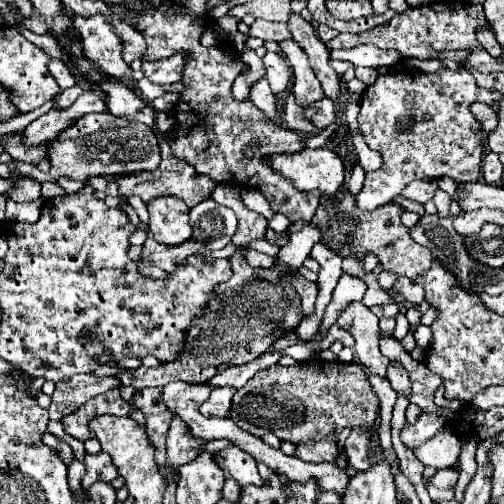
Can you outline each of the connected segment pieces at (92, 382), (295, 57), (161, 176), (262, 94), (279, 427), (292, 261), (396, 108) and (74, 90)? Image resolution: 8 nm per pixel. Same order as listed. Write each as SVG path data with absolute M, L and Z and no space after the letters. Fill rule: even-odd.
M82 373L70 381L58 383L52 395L52 405L48 409L50 420L60 420L70 413L74 413L80 405L90 401L96 395L110 391L110 387L120 387L118 377L104 375L98 377L94 373ZM55 404L61 404L57 406Z
M292 39L280 41L280 51L286 55L286 59L292 65L294 71L294 95L296 95L296 103L306 107L312 101L324 98L322 85L318 81L318 77L314 75L310 63L308 63L308 55L302 51L302 47L298 47L298 43L294 43Z
M162 137L160 141L160 153L162 153L162 161L158 165L158 171L152 173L138 173L138 175L126 175L122 177L120 183L120 193L122 195L138 195L144 203L148 203L152 197L160 197L160 195L174 195L180 197L188 207L198 205L204 199L210 199L216 183L214 179L210 179L208 175L202 175L198 171L194 171L194 167L190 167L190 163L182 163L182 159L178 159L172 151L170 151L170 141L172 137Z
M266 77L260 79L258 85L252 87L252 91L250 91L250 101L252 101L260 111L264 111L268 119L274 119L274 117L276 117L276 99L274 99L274 93L270 91L270 87L268 87Z
M300 361L294 367L282 367L282 365L272 365L264 371L258 371L242 389L236 391L230 407L230 419L238 423L244 431L264 437L266 433L274 433L280 441L290 441L290 443L310 443L314 439L324 439L334 431L334 437L338 439L342 429L372 429L378 419L378 409L380 401L374 395L366 369L358 361L342 363L342 361Z
M308 223L302 231L290 235L288 245L284 245L278 253L278 261L290 265L292 269L298 269L302 265L302 261L310 255L312 245L318 241L320 241L320 229Z
M440 69L436 73L420 73L420 71L394 71L386 75L378 75L376 83L368 85L360 99L360 115L358 123L362 129L362 135L370 149L378 151L382 155L382 169L366 173L366 181L362 185L362 193L356 195L356 203L360 209L376 209L380 205L386 205L402 193L406 185L410 185L416 179L440 179L440 177L452 177L456 181L478 181L480 179L480 167L484 157L484 145L486 145L486 133L482 129L482 121L476 119L476 115L470 111L472 103L484 103L490 109L494 109L494 103L502 99L500 91L478 87L472 73L466 69Z
M76 85L76 87L70 87L70 89L64 89L60 95L58 95L58 107L60 109L66 109L66 107L70 107L80 95L84 93L84 89L80 87L80 85Z

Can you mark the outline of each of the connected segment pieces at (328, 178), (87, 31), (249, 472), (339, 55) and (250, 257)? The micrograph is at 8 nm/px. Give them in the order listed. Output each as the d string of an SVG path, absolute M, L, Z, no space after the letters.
M304 147L294 155L270 155L266 159L274 171L284 175L294 183L298 191L326 191L336 193L344 183L344 165L340 157L326 149L308 149Z
M72 15L72 29L78 33L86 59L98 63L110 77L122 79L128 75L130 65L122 59L122 39L114 35L114 27L102 15L80 17Z
M230 445L230 447L214 453L214 461L224 469L226 475L234 477L240 483L240 487L262 485L262 477L258 475L254 457L246 455L238 447L232 447Z
M358 45L352 49L332 49L330 51L332 59L342 59L342 61L352 61L356 67L392 67L402 59L398 51L384 51L378 49L376 45Z
M246 251L246 261L248 261L252 267L272 267L274 257L264 255L264 253L258 253L258 251Z

